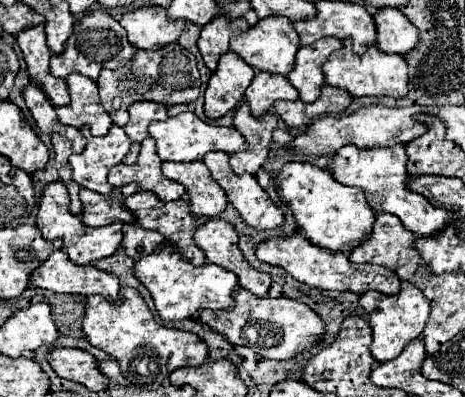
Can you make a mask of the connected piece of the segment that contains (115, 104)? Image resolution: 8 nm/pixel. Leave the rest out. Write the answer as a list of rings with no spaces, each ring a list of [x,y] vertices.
[[[178,43],[166,45],[158,51],[142,51],[138,49],[130,63],[116,71],[102,71],[98,77],[98,89],[100,99],[106,111],[110,111],[110,117],[114,125],[124,127],[128,119],[128,107],[136,101],[154,101],[160,105],[176,105],[176,103],[192,103],[196,101],[200,93],[200,73],[196,67],[196,57],[180,47]]]

